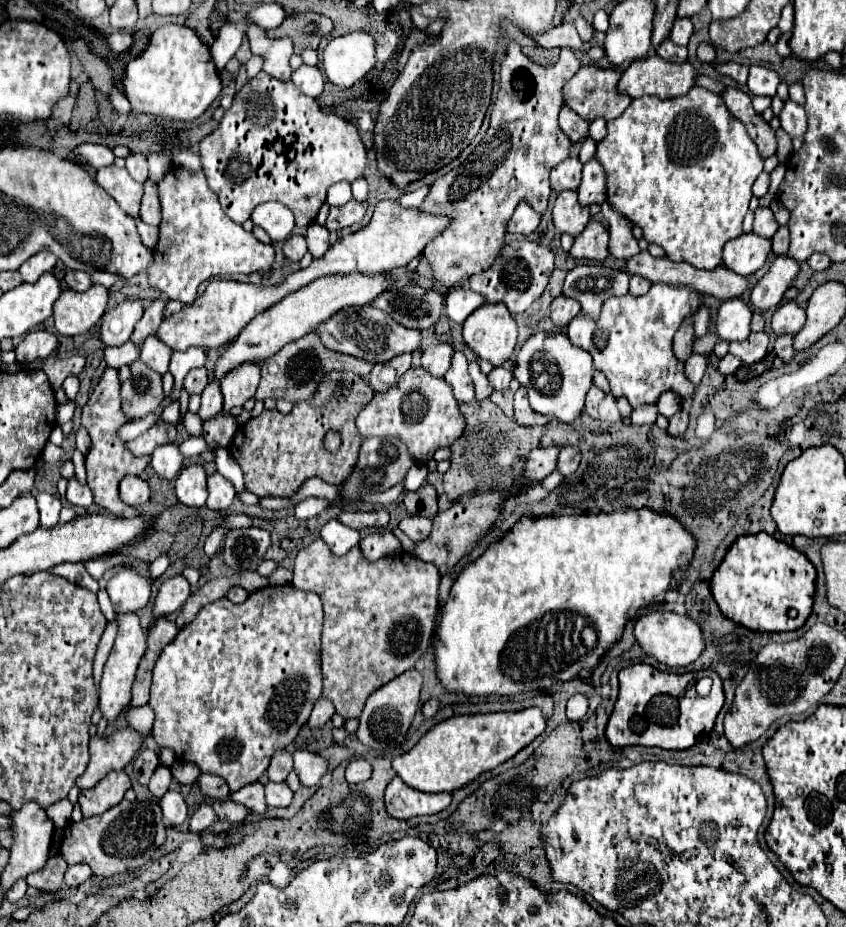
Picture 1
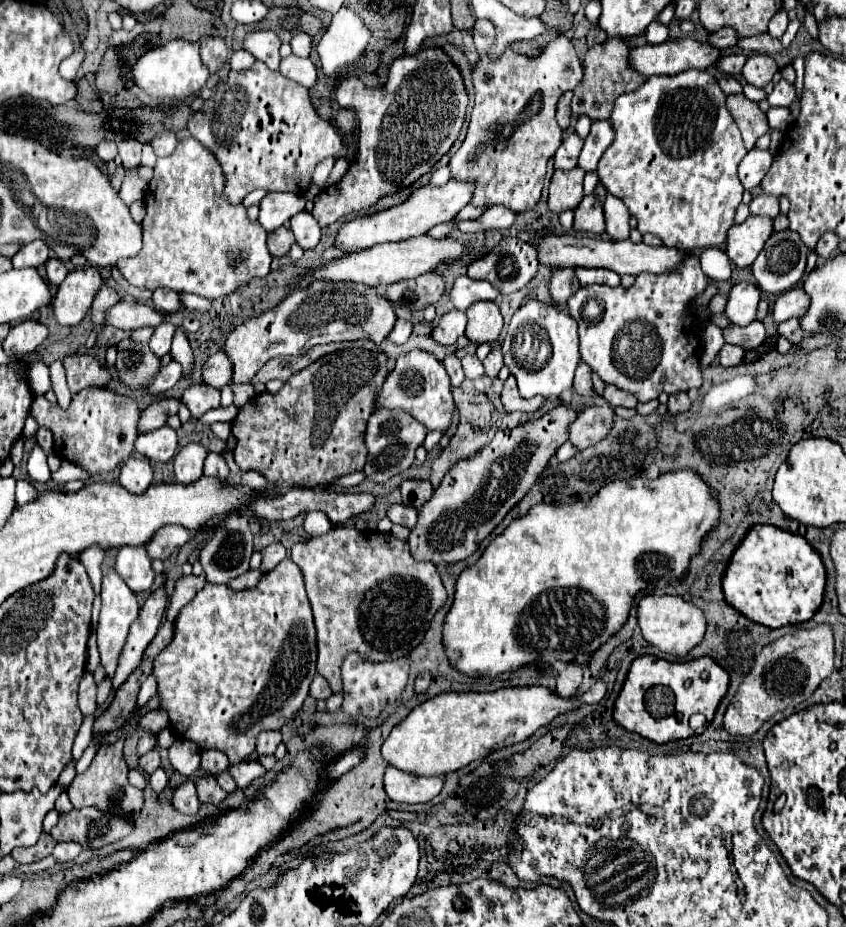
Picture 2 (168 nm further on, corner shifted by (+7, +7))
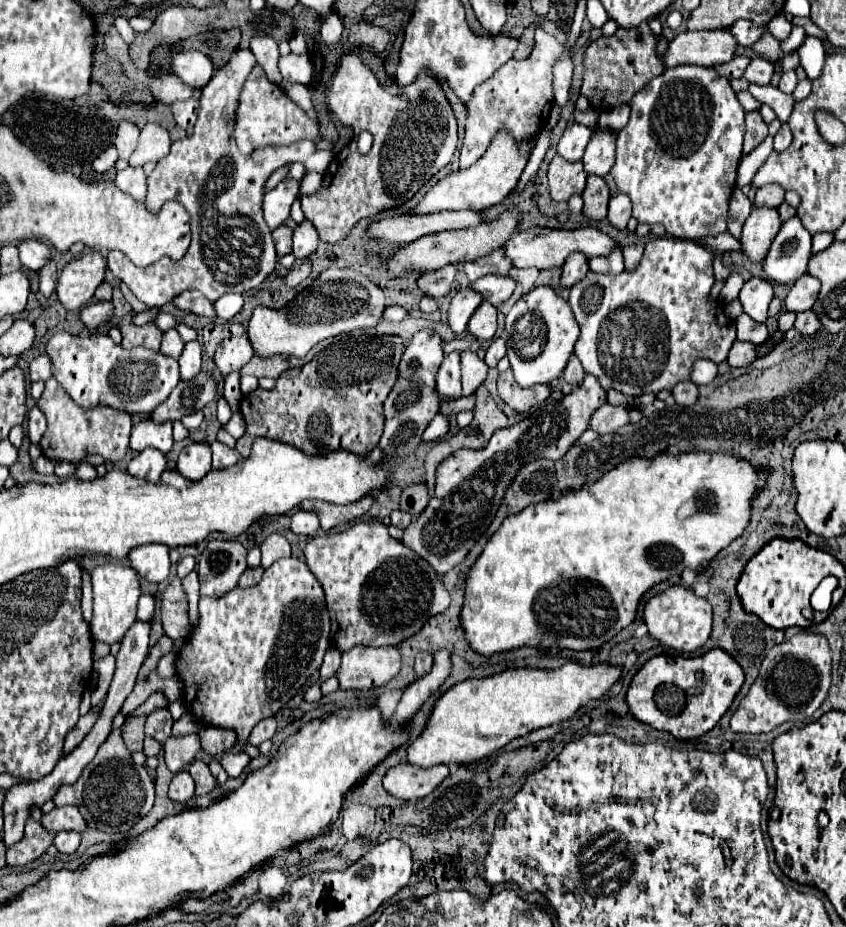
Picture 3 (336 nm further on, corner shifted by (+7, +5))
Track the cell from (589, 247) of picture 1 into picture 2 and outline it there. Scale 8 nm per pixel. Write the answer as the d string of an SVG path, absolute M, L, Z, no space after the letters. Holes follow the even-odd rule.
M585 195L583 201L577 205L573 229L579 233L591 233L591 235L601 235L605 231L603 205L595 195Z

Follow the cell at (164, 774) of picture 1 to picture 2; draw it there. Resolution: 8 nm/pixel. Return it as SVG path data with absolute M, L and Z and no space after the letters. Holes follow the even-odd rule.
M151 749L151 751L147 751L145 755L141 755L139 767L141 767L147 775L151 775L151 773L159 767L159 763L161 763L161 759L159 759L159 751L157 751L157 749Z

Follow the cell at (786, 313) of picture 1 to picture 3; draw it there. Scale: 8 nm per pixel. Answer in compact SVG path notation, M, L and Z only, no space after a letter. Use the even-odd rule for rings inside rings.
M805 273L805 277L797 279L795 285L789 289L783 303L785 311L791 311L791 313L809 311L817 301L817 293L819 293L819 281Z

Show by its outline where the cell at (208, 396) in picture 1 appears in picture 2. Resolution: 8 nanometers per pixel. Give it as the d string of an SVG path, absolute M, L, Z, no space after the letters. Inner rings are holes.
M225 349L213 353L203 365L203 379L207 385L215 389L225 387L231 381L231 375L233 375L233 367L229 365L229 357L225 355Z

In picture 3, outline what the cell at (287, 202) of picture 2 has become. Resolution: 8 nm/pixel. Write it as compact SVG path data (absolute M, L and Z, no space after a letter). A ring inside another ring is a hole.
M281 181L273 191L263 197L263 217L269 229L277 229L289 217L293 201L299 197L297 181Z

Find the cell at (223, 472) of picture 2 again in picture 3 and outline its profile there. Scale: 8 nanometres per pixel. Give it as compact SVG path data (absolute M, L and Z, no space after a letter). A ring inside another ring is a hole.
M219 441L211 443L211 451L213 451L213 469L217 471L227 469L229 465L237 463L237 453Z

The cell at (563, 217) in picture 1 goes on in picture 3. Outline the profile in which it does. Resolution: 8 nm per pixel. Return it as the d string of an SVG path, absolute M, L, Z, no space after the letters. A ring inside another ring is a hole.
M559 155L553 157L547 175L549 175L551 197L557 203L563 203L573 195L581 195L583 185L587 183L587 175L583 173L583 165L581 163L569 163Z

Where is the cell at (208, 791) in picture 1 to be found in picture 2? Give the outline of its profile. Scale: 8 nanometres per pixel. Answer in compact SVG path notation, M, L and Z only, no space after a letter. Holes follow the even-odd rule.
M203 751L201 753L201 769L209 775L219 775L223 771L227 771L229 767L229 759L225 759L223 751Z

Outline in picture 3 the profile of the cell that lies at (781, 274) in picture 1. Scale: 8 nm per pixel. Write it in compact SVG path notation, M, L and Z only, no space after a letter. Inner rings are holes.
M793 217L781 225L763 259L765 279L771 283L793 283L807 273L809 257L811 235L801 221Z

